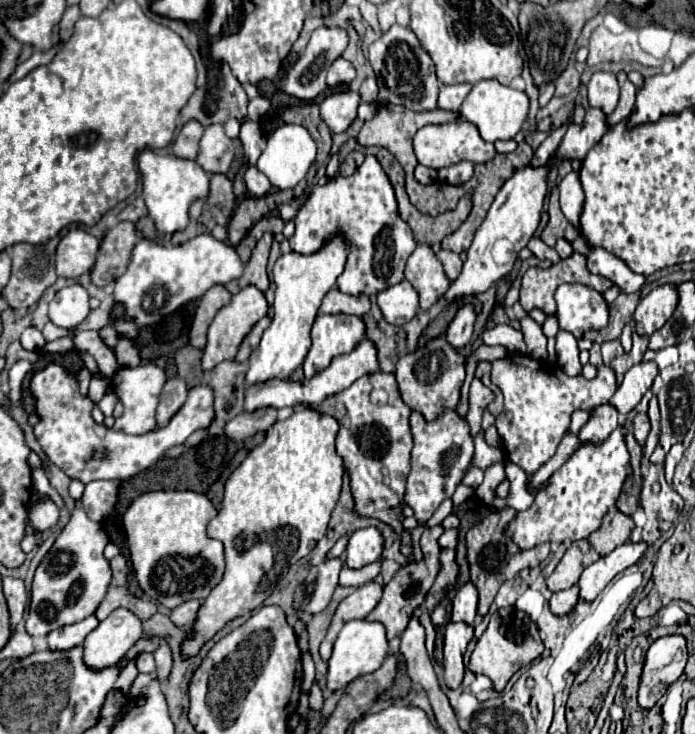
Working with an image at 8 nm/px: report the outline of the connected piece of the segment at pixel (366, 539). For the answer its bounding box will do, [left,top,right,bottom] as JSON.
[344,527,382,569]

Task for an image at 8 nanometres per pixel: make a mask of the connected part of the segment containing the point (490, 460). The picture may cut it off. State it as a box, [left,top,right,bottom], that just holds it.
[472,431,504,471]

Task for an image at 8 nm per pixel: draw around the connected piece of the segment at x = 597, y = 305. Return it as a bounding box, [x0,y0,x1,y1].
[556,283,608,339]

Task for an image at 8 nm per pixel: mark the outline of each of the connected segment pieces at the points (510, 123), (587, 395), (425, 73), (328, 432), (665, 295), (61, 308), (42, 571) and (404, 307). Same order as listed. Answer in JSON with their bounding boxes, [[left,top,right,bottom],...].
[[460,79,528,143],[492,355,616,475],[370,25,438,111],[180,407,344,657],[634,285,678,337],[50,283,88,329],[26,501,112,637],[378,281,418,325]]

